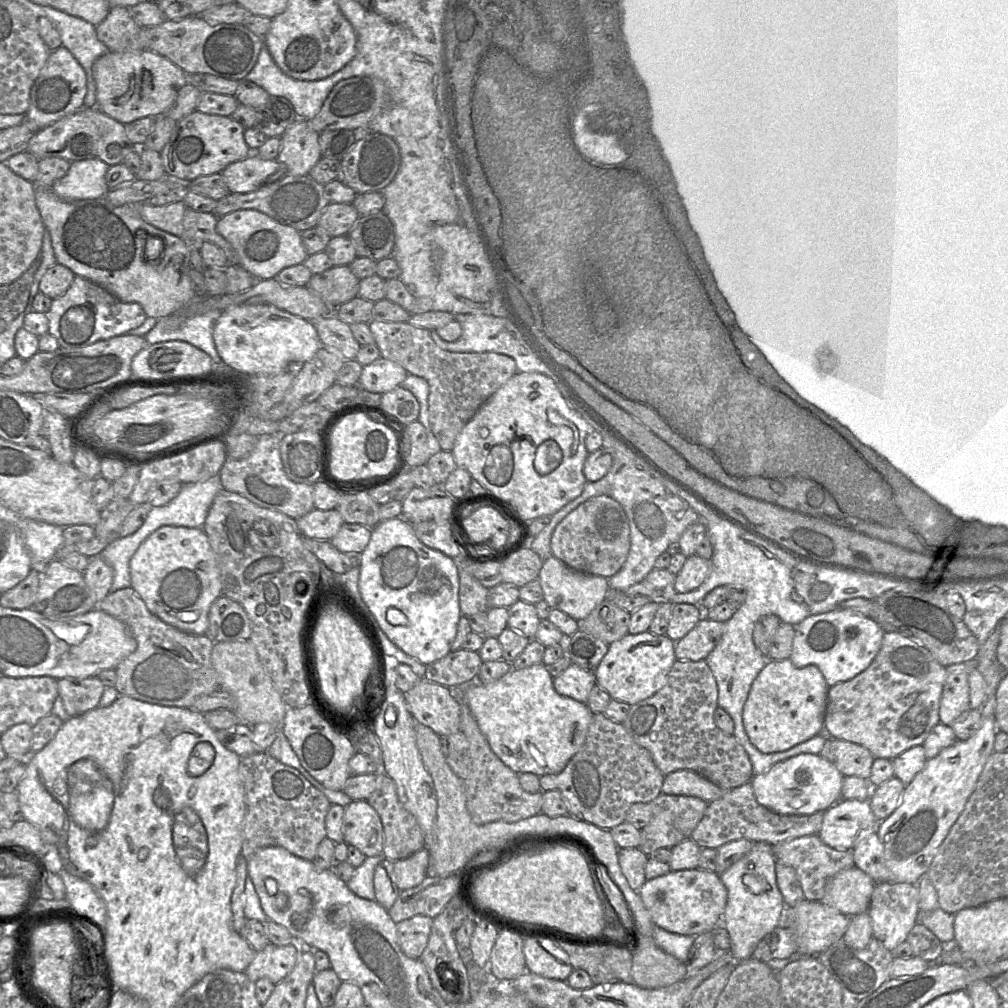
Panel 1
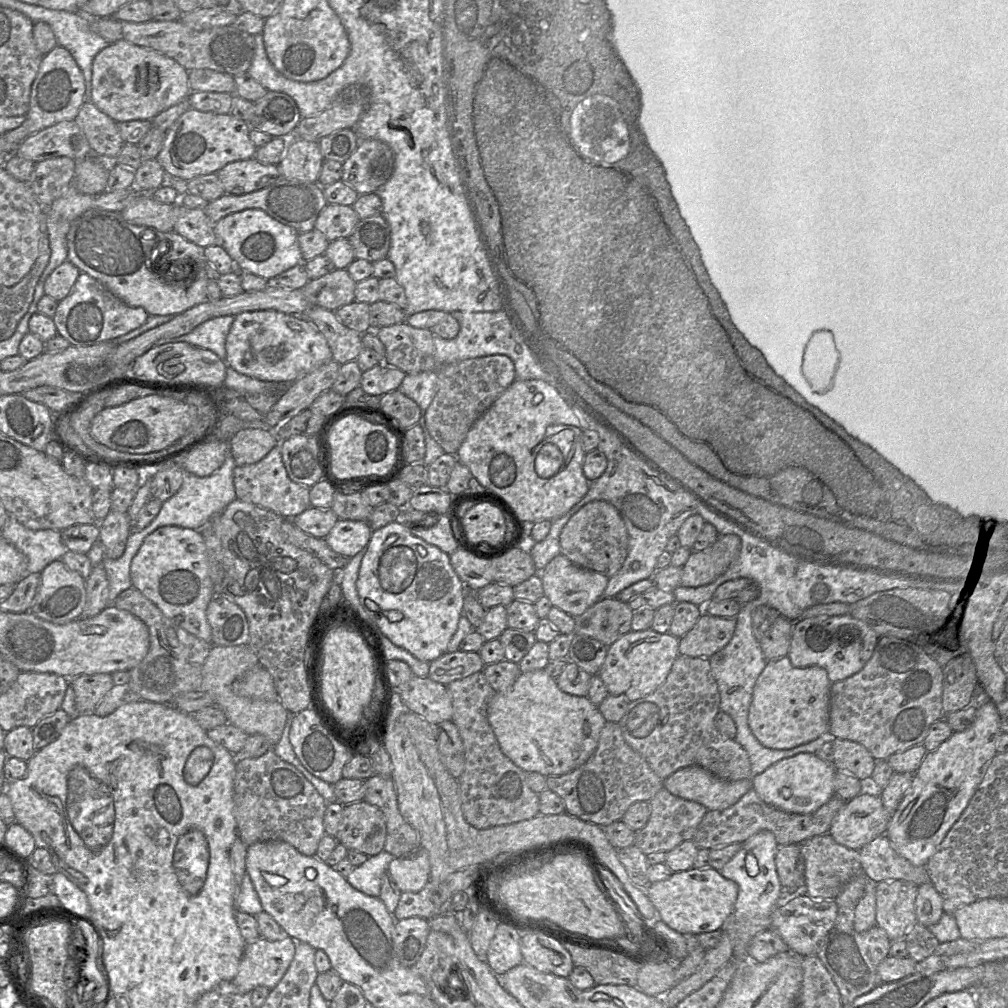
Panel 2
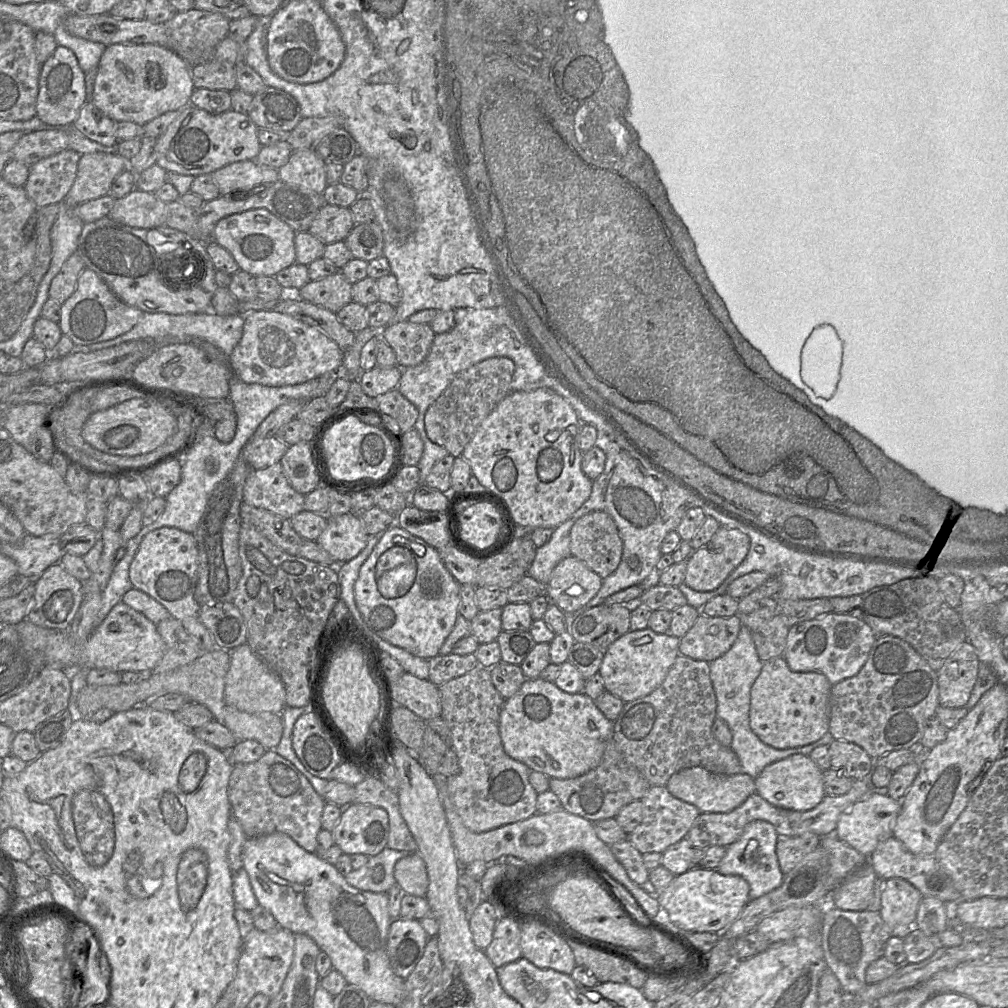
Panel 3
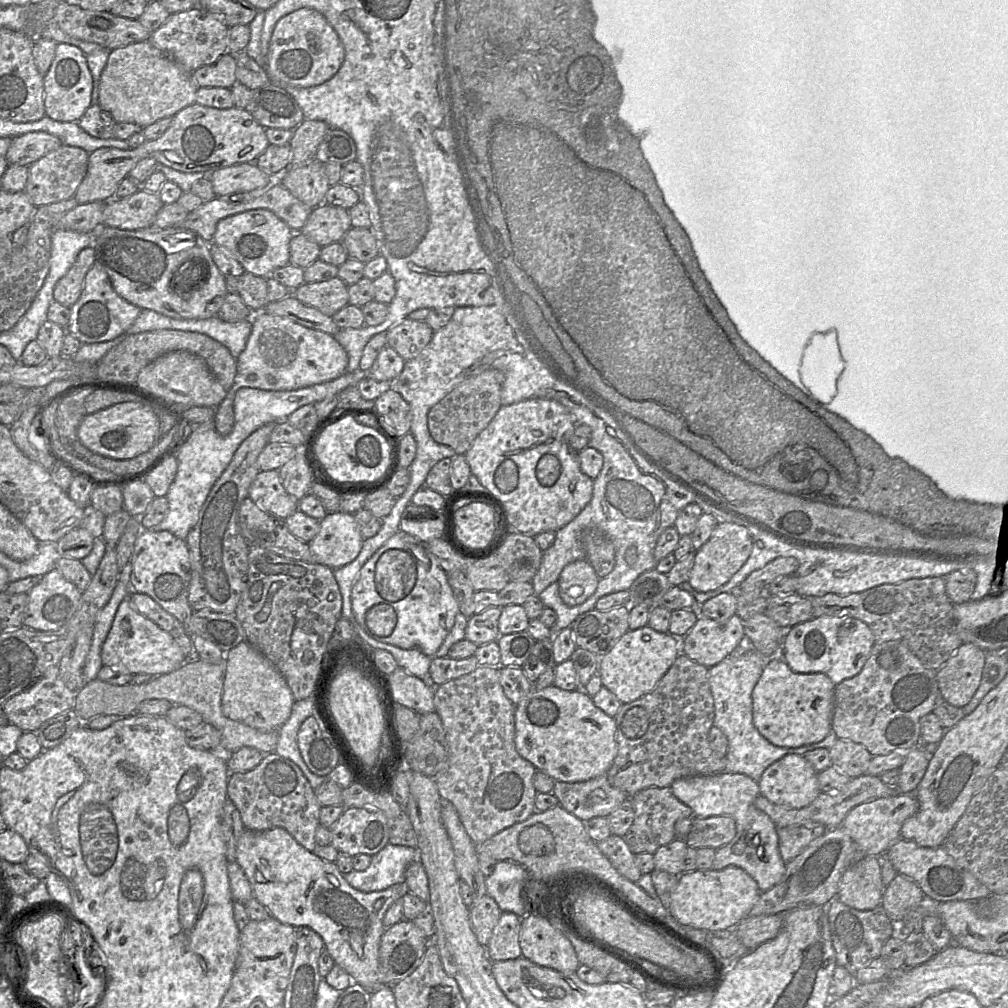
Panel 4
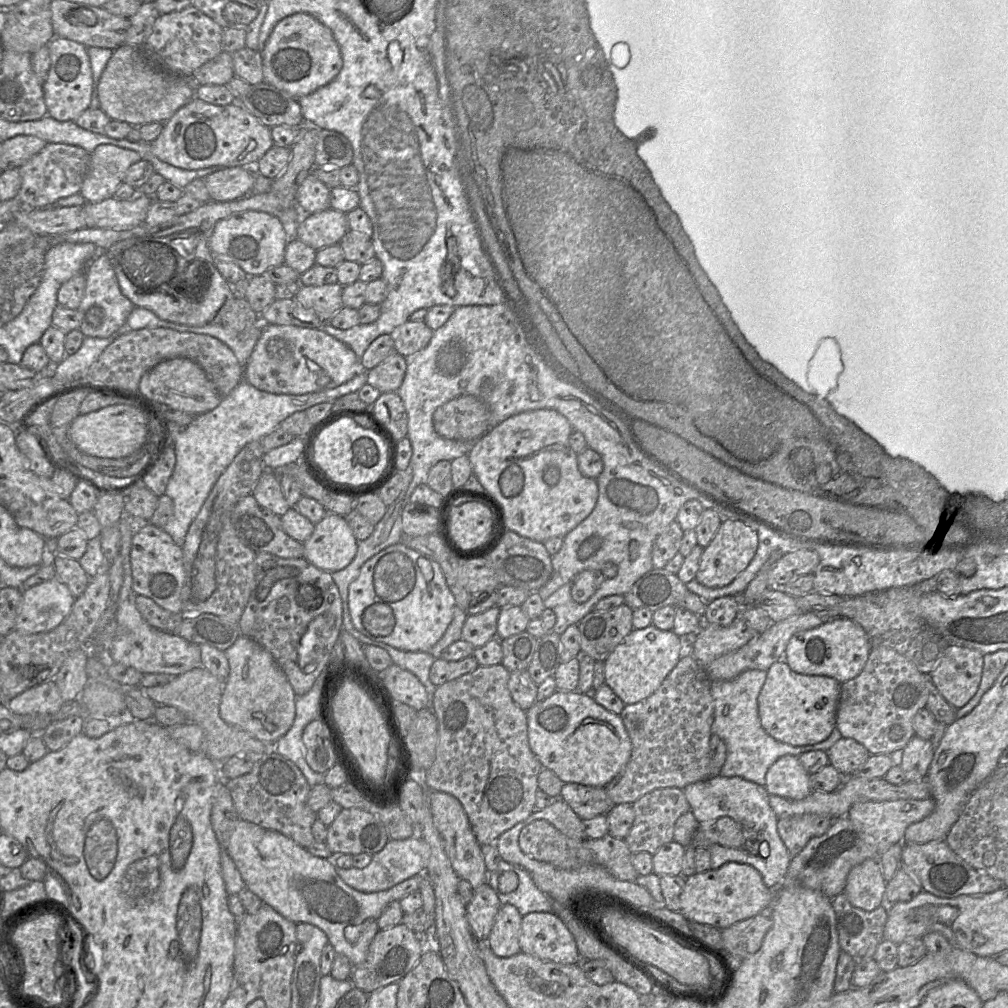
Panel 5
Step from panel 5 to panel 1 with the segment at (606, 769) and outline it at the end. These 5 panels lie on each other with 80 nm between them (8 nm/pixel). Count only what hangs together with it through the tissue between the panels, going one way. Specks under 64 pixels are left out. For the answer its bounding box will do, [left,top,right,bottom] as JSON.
[453,666,594,776]

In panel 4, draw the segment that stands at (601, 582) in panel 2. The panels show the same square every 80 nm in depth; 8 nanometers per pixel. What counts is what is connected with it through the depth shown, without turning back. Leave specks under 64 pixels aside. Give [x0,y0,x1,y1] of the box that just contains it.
[558,559,600,607]

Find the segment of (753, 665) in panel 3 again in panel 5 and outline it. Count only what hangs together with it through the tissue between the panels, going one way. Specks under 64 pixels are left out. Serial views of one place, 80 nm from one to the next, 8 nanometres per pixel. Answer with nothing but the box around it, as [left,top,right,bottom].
[711,670,843,787]

